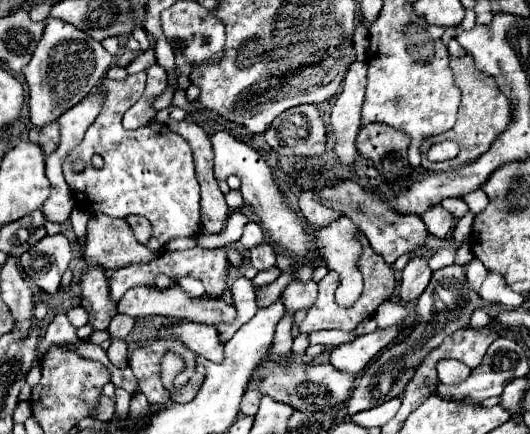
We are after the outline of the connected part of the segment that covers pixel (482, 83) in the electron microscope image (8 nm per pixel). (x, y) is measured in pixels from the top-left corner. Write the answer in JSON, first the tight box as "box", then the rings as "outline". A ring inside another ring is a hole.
{"box":[421,56,513,166],"outline":[[[461,56],[461,58],[451,58],[451,70],[455,74],[455,86],[461,90],[461,106],[457,112],[457,122],[455,128],[451,128],[449,132],[443,132],[443,136],[435,136],[431,140],[427,140],[427,144],[423,144],[421,148],[421,156],[427,156],[427,150],[437,144],[437,142],[445,142],[445,140],[453,140],[459,144],[459,156],[455,160],[451,160],[451,166],[461,166],[465,162],[473,162],[477,156],[481,156],[485,152],[485,148],[501,134],[507,130],[509,122],[511,122],[511,114],[513,108],[507,100],[505,94],[499,92],[495,80],[477,70],[473,56]]]}

